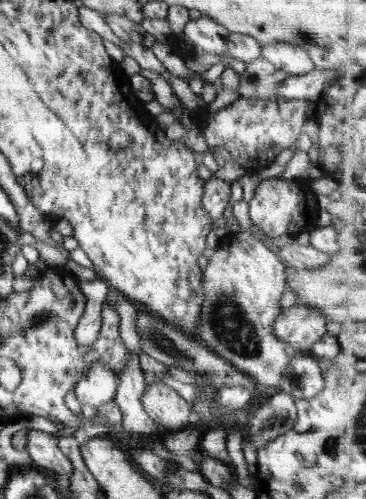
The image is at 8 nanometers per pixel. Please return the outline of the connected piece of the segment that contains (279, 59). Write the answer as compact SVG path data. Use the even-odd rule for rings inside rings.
M269 43L261 49L261 58L289 75L303 75L316 68L311 55L301 47L293 47L289 43Z

